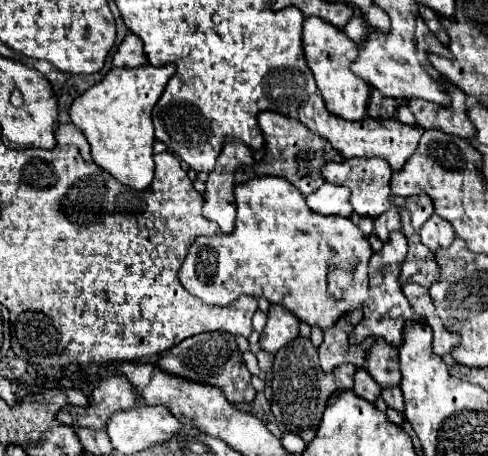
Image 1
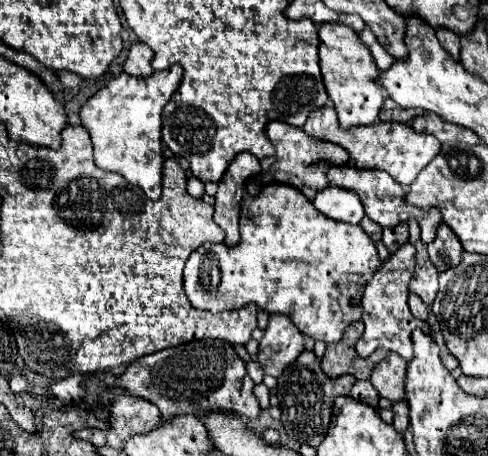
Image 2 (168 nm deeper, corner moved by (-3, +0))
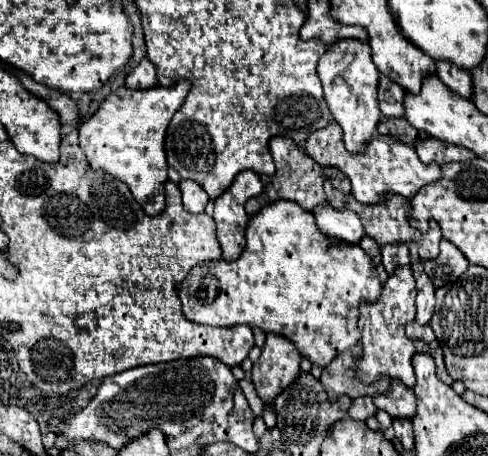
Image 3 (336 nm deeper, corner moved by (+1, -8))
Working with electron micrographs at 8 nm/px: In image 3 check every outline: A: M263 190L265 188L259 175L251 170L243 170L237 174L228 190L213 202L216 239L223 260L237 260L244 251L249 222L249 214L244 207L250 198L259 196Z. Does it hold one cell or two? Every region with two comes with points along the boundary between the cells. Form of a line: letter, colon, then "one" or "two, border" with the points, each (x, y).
A: one

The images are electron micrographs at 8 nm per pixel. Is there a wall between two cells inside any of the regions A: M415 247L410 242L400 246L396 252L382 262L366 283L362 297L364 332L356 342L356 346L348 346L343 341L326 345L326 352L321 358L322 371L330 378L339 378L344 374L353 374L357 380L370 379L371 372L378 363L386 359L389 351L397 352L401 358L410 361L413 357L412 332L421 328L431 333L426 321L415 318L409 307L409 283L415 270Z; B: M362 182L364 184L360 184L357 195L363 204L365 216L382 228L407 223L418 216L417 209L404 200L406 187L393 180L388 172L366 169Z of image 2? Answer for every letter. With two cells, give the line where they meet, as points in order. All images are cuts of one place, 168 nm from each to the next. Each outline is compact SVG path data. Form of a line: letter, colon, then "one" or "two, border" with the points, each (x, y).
A: two, border (355, 347), (355, 352), (364, 358), (378, 347), (384, 347), (388, 351)
B: one

